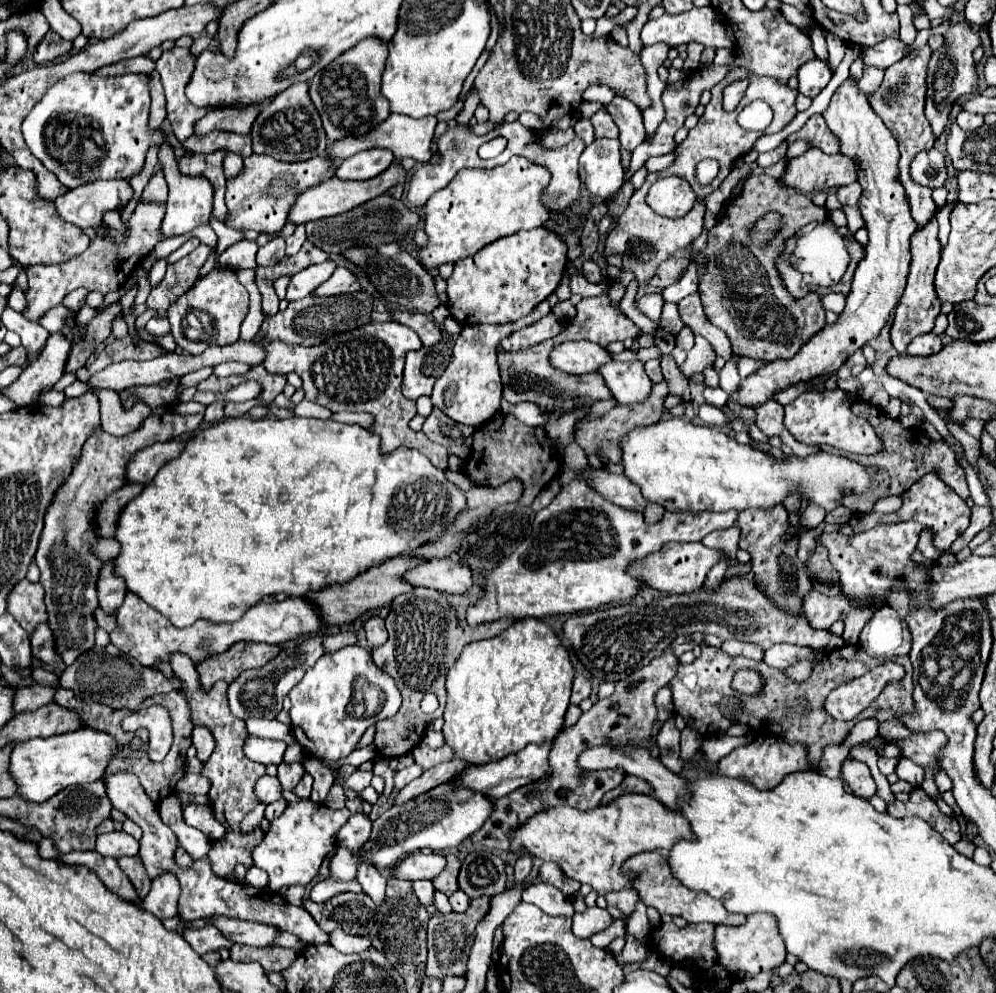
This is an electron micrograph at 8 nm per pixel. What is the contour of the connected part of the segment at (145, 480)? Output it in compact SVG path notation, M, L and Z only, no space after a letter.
M168 440L168 442L158 442L158 444L152 444L152 446L136 452L126 470L128 480L140 482L140 484L150 484L150 480L154 480L158 470L164 464L168 464L170 460L178 458L184 448L186 448L184 440Z

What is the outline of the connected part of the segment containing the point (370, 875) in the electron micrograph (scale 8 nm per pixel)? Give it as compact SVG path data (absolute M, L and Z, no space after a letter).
M362 864L362 868L358 870L358 882L360 882L362 890L374 900L376 906L380 906L386 900L386 896L384 896L386 878L384 878L382 872L378 872L378 870Z

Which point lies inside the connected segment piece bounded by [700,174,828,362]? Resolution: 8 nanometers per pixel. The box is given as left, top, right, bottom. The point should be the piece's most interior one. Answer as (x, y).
(743, 293)

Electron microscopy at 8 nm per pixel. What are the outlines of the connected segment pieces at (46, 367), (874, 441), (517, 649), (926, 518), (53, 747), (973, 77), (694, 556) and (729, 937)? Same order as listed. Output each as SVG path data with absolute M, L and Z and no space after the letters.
M50 334L40 358L34 364L28 364L20 378L10 388L6 388L4 394L12 398L18 406L34 404L38 400L40 390L54 386L64 374L70 350L72 342L64 334Z
M836 388L822 392L804 392L794 402L784 406L784 426L804 444L830 444L840 450L848 450L854 454L874 454L882 448L874 428L852 412L854 404L852 394Z
M526 618L526 620L518 620L516 624L512 624L508 630L504 630L502 634L490 638L490 640L480 640L480 642L472 642L464 648L464 652L460 654L458 662L448 670L446 674L446 690L448 690L448 702L446 702L446 710L444 710L444 740L446 744L456 752L456 756L460 760L464 760L466 764L486 764L492 760L500 760L508 754L520 752L522 748L526 748L528 744L544 744L544 742L552 742L558 732L562 730L564 724L564 714L566 708L570 704L570 690L572 690L572 678L574 678L574 668L570 662L570 656L566 652L566 648L560 644L560 640L556 638L556 634L552 632L552 628L536 618Z
M934 472L922 476L922 480L914 482L906 492L904 492L904 504L898 512L892 514L874 514L874 524L886 524L886 522L906 522L916 520L922 526L932 528L934 532L934 546L938 550L950 548L950 544L964 532L970 524L970 506L966 500L962 500L952 488L946 488L942 484L940 476L934 476Z
M80 728L74 732L50 736L50 738L34 738L28 742L20 742L14 746L10 756L10 774L18 784L18 794L32 802L44 802L74 784L88 784L104 776L108 764L116 754L124 750L122 744L116 742L114 736L102 730Z
M964 22L964 24L952 24L952 28L944 34L944 38L946 38L946 46L932 54L930 64L928 64L928 78L926 78L928 82L926 118L932 126L934 138L938 138L944 132L954 102L978 90L978 72L976 72L976 62L972 58L972 50L980 46L978 34L972 34L970 26Z
M670 542L660 552L654 552L650 556L646 556L640 564L634 564L630 568L630 574L646 580L646 586L656 588L660 592L688 594L688 592L696 592L698 588L702 588L702 584L706 580L706 574L720 560L724 560L724 552L708 548L702 542L688 542L688 544Z
M750 914L744 926L718 926L716 928L716 952L724 966L732 974L756 976L760 972L776 970L786 962L786 946L778 932L778 920L770 914Z

